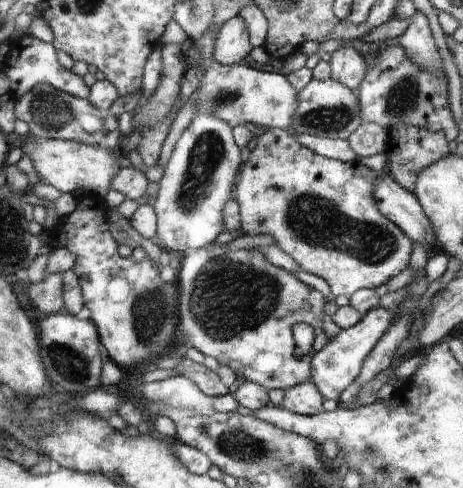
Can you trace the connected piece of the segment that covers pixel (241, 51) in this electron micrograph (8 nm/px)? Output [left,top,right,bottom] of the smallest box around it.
[213,15,251,65]

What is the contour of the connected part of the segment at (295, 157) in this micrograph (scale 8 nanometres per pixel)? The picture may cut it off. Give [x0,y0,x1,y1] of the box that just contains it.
[234,129,414,296]

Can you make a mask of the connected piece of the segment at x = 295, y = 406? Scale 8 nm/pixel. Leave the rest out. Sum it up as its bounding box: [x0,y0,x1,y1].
[281,381,324,417]

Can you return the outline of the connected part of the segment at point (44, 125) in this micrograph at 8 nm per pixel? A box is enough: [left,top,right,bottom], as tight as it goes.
[14,83,104,145]

